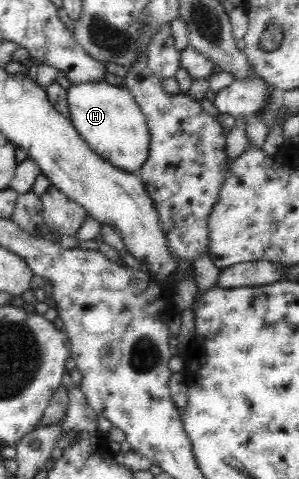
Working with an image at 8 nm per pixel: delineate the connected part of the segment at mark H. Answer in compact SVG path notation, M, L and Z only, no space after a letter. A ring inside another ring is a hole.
M99 82L71 83L66 90L69 120L95 154L113 166L135 173L149 152L149 129L145 115L126 85Z

